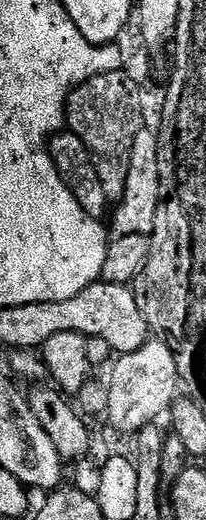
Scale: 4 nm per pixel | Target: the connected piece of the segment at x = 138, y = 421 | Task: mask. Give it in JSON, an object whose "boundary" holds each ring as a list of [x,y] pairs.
{"boundary":[[[151,338],[144,346],[140,346],[140,350],[121,353],[113,361],[110,370],[108,408],[105,415],[118,432],[137,434],[144,426],[155,423],[159,419],[157,416],[165,417],[179,395],[176,356],[163,340]]]}

